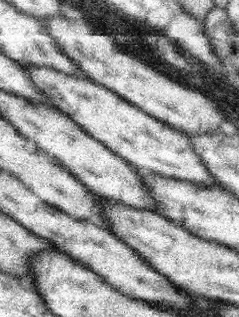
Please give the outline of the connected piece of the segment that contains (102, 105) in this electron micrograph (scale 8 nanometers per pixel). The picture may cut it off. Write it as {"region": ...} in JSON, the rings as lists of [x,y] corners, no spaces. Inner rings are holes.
{"region":[[[28,64],[26,68],[35,87],[47,93],[47,97],[57,109],[78,122],[89,135],[115,151],[115,154],[130,162],[139,171],[201,183],[203,186],[219,186],[218,180],[195,152],[189,136],[177,127],[161,122],[158,118],[143,112],[138,106],[131,105],[113,90],[86,78],[67,76],[47,66],[39,68]]]}

